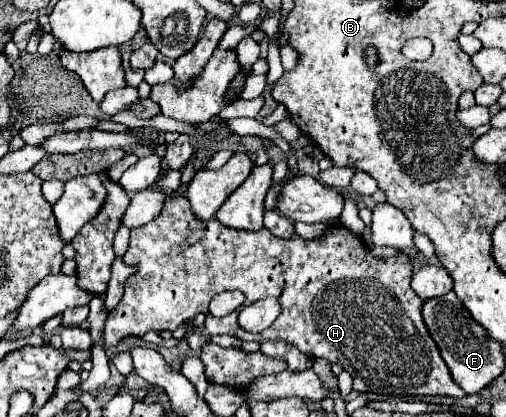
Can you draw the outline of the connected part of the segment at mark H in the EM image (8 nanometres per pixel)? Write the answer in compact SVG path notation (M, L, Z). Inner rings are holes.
M181 194L177 198L167 198L163 210L155 220L145 226L131 230L131 244L123 262L135 266L137 272L129 276L125 284L125 296L107 316L105 322L105 344L117 344L123 336L143 336L145 332L173 332L179 324L187 322L199 312L207 314L213 296L225 290L241 290L245 294L245 304L249 306L257 300L275 296L283 306L281 316L262 333L243 330L237 322L241 308L233 310L223 318L207 314L205 328L211 336L231 334L241 340L283 340L297 346L309 358L325 358L331 364L341 364L353 376L353 390L357 392L377 392L395 396L453 396L463 398L465 392L453 382L447 364L443 362L427 326L421 318L423 300L411 288L413 264L411 258L399 254L397 258L377 260L369 254L365 242L349 232L345 226L331 228L319 240L303 240L299 236L291 240L281 240L269 230L247 232L223 226L217 218L209 222L197 222L189 200Z

